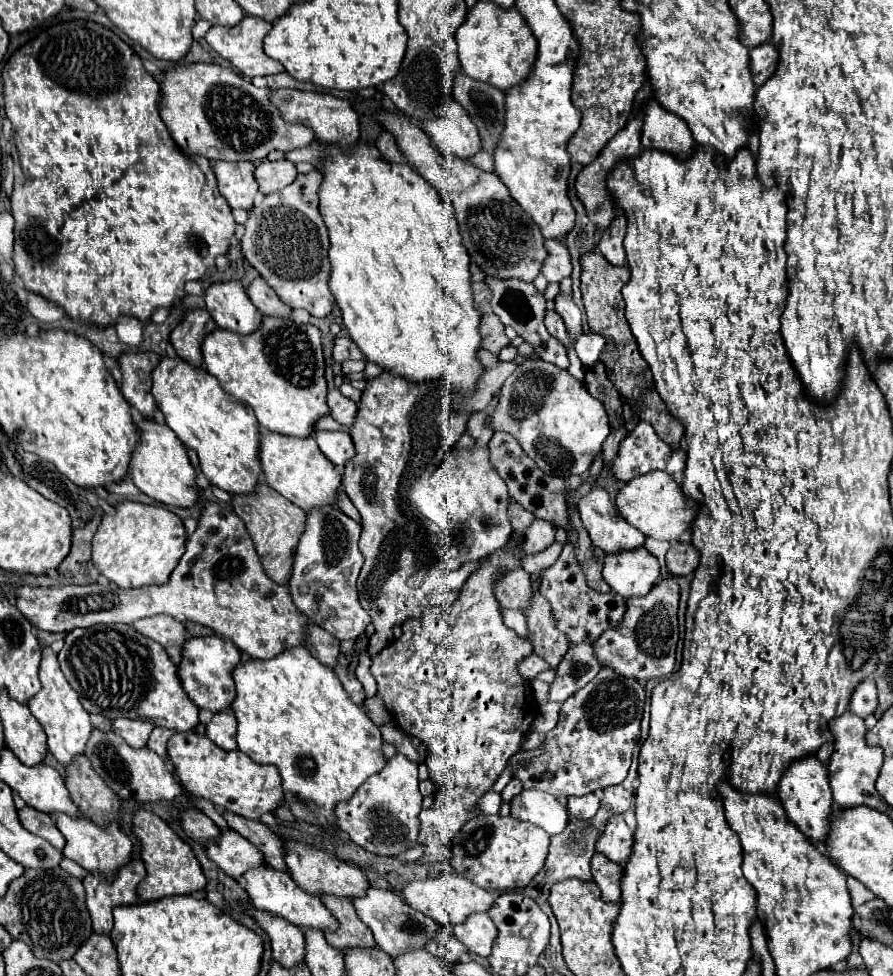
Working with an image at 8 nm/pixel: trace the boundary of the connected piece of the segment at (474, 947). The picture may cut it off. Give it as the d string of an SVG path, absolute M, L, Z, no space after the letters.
M474 914L464 924L456 924L454 934L470 952L488 958L498 930L488 914Z

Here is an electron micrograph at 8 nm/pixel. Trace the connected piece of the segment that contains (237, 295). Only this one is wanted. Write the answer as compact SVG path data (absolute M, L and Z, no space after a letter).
M238 280L210 284L204 294L206 308L210 310L218 328L248 334L258 328L258 322L262 322L262 314L258 314Z

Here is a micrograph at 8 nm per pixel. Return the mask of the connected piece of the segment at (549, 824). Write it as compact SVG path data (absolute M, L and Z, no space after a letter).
M522 790L512 800L512 816L544 828L550 836L560 834L570 822L568 808L552 794L540 790Z

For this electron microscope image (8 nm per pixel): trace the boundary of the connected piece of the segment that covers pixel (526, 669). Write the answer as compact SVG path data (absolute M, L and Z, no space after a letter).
M532 654L532 656L528 656L528 658L524 658L522 662L520 662L520 674L522 674L522 678L526 678L526 680L534 680L540 672L544 672L544 670L548 670L550 666L548 666L548 662L544 662L542 658L538 658L536 654Z

